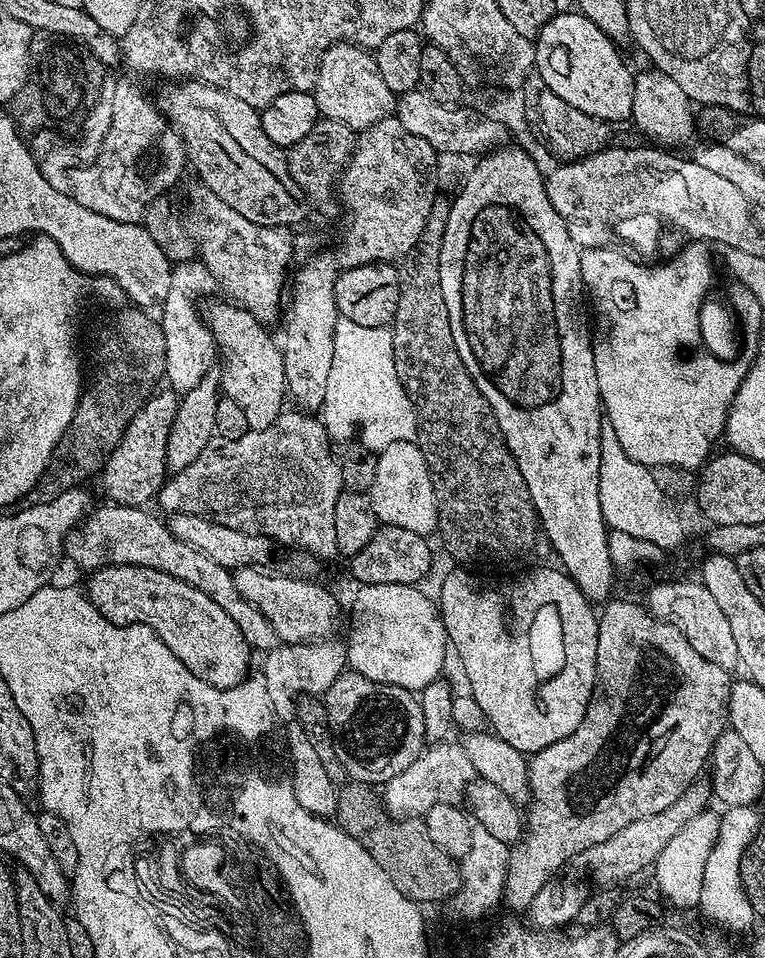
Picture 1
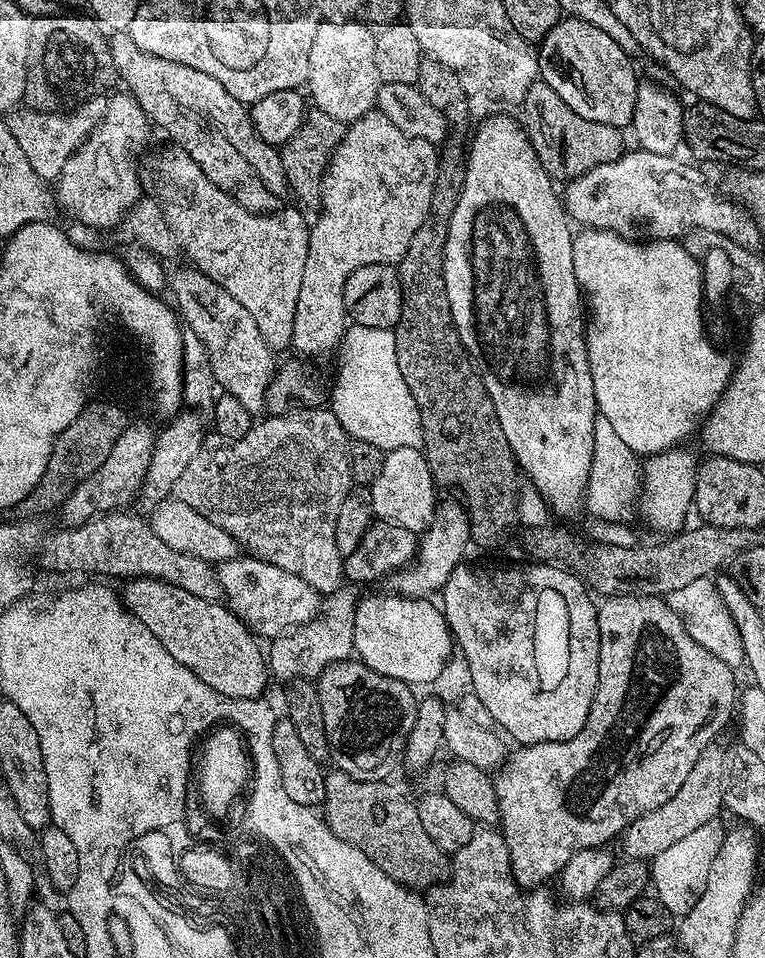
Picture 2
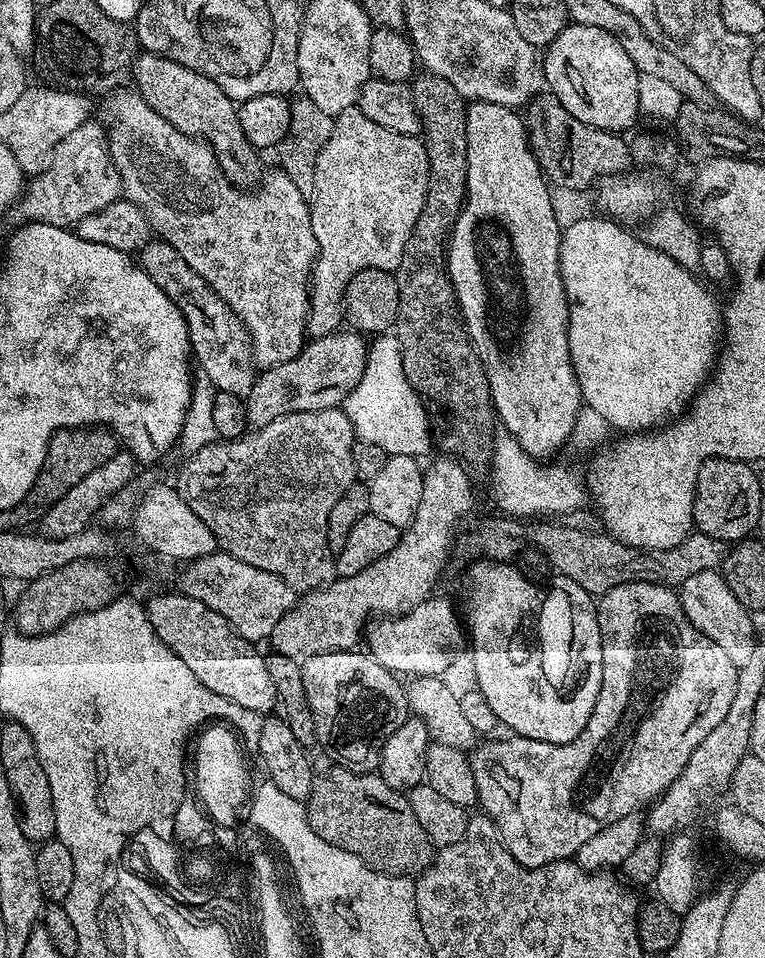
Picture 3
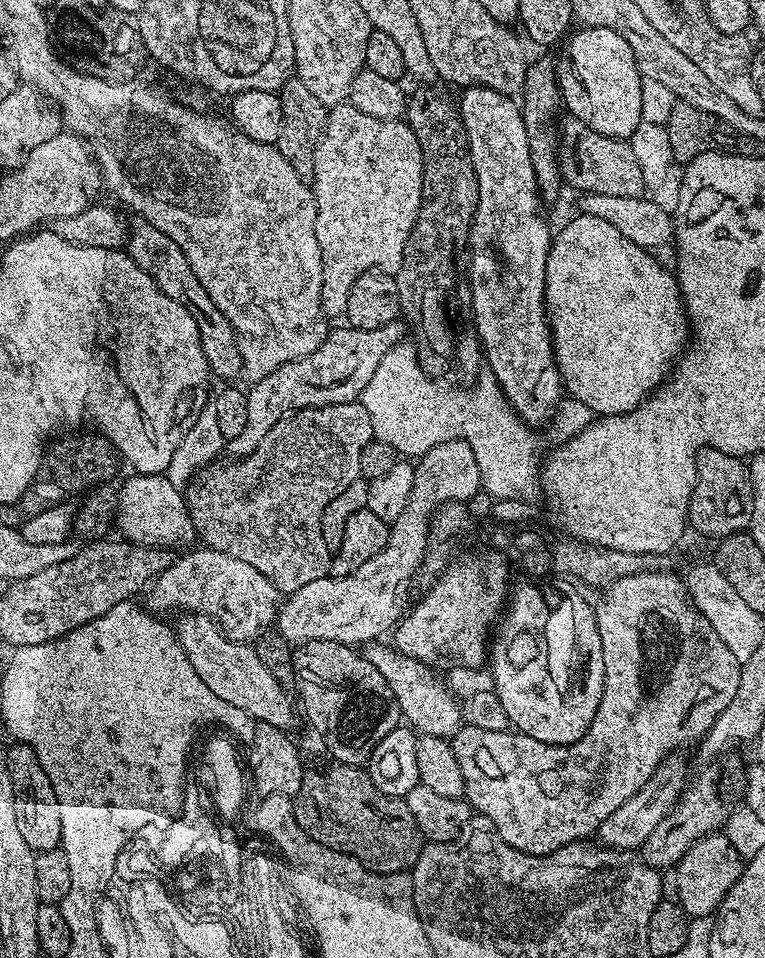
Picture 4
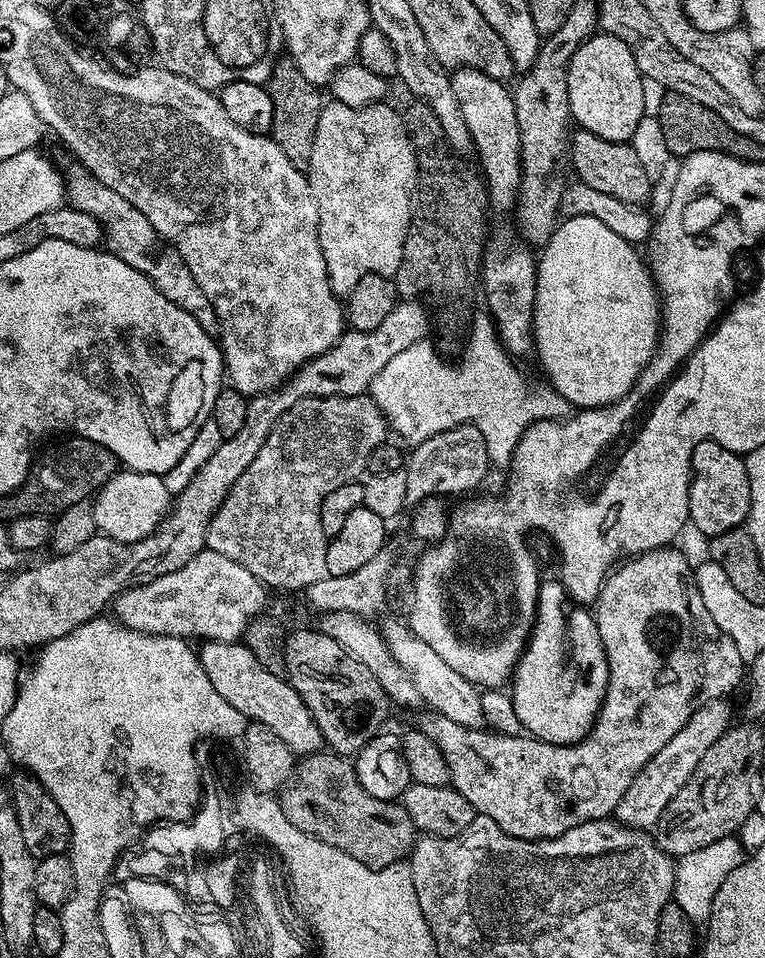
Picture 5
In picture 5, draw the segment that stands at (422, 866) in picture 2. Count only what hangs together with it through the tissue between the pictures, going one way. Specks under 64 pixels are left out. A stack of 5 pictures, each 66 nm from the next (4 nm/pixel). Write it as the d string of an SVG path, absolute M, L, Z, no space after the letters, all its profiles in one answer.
M317 750L307 753L301 760L304 761L295 765L292 779L278 793L282 814L286 814L288 821L298 826L298 830L358 858L358 862L362 862L367 868L385 868L403 861L411 853L418 833L414 822L410 822L410 814L406 814L403 803L374 798L374 794L362 790L355 763L349 757L331 750Z

